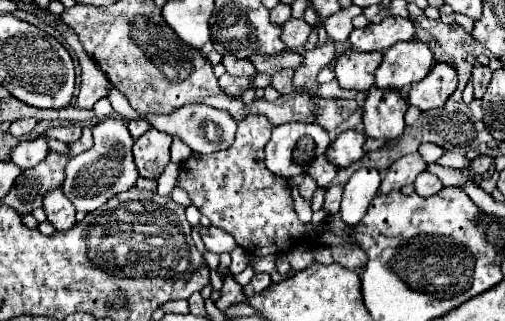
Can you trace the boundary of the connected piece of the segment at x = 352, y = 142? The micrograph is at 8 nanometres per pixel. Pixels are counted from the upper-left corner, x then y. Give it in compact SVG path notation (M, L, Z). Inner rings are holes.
M349 129L345 133L341 133L327 149L327 159L335 165L335 167L349 167L351 163L355 163L357 159L361 159L363 153L363 143L365 143L365 135Z

